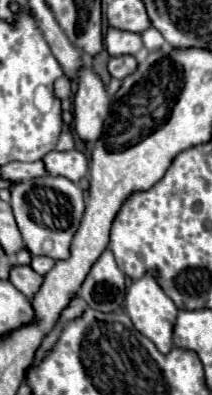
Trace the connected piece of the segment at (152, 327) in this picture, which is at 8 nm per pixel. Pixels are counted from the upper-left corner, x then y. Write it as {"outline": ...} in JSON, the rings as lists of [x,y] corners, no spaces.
{"outline":[[[147,273],[143,279],[137,279],[131,283],[131,287],[127,291],[127,299],[125,299],[125,311],[131,317],[135,329],[139,333],[143,333],[147,339],[151,339],[161,353],[169,353],[173,349],[173,321],[177,319],[179,309],[163,293],[163,289],[159,287],[153,273]]]}

